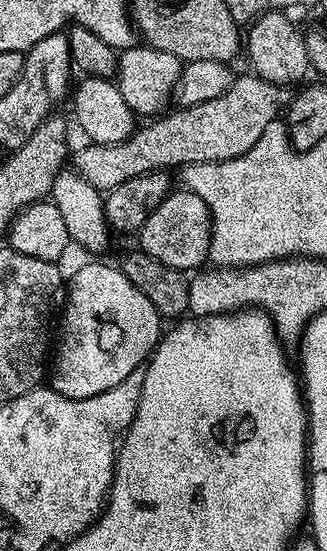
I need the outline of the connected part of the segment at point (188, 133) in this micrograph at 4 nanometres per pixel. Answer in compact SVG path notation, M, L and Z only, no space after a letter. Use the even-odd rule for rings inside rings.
M246 73L232 78L229 89L221 93L221 97L213 97L213 101L201 101L192 107L179 107L175 111L168 110L158 117L152 118L140 126L131 136L120 143L92 143L88 142L75 155L73 169L82 179L89 181L89 185L96 187L100 193L111 191L121 181L129 181L129 177L141 177L141 173L150 171L167 171L176 167L182 169L191 167L195 163L224 163L230 159L241 157L261 141L261 133L265 133L270 123L280 118L285 107L285 99L279 96L280 88L274 83L265 81L260 75Z

